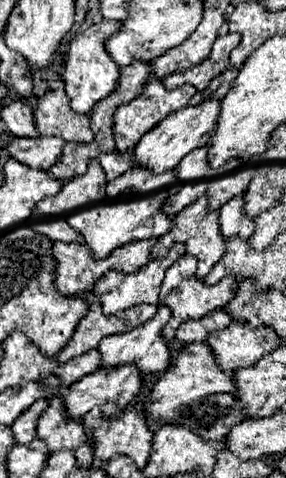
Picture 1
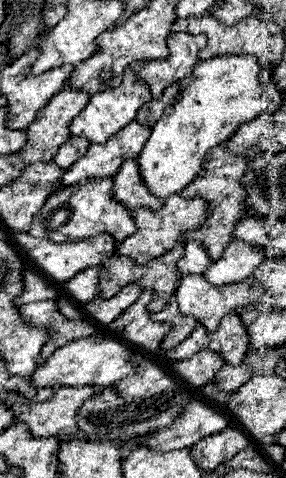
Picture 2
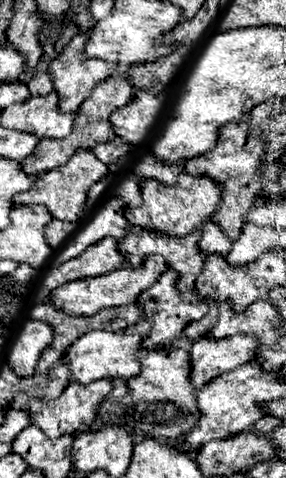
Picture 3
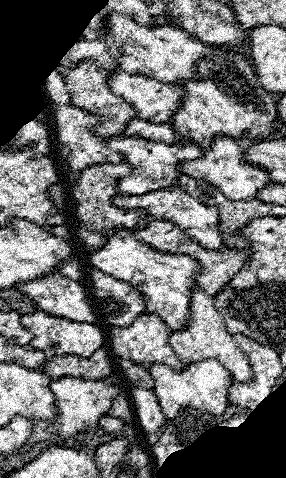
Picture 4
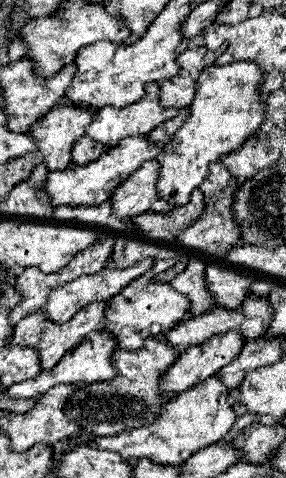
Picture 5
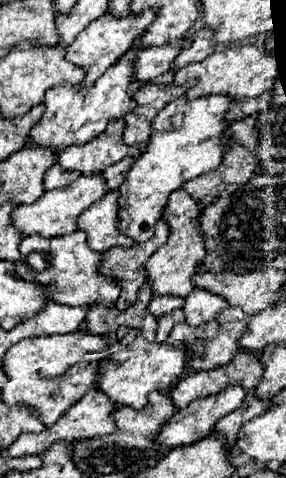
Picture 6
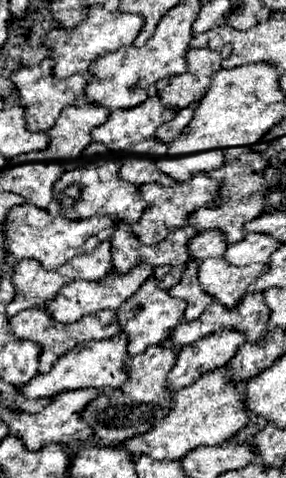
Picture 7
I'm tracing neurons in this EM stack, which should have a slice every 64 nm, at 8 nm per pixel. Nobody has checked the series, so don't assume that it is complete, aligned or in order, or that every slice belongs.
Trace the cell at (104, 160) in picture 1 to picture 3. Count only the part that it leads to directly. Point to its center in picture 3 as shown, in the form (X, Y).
(106, 152)

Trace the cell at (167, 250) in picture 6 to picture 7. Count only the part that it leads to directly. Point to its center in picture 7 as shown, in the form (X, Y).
(246, 190)

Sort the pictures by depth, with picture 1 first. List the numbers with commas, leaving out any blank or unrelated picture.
1, 4, 3, 2, 7, 5, 6

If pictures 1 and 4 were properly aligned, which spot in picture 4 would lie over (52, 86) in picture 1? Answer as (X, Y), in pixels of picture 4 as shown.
(106, 420)

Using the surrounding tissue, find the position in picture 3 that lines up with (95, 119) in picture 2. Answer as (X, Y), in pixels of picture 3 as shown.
(136, 122)

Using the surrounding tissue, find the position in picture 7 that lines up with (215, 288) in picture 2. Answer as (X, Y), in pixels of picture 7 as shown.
(242, 265)

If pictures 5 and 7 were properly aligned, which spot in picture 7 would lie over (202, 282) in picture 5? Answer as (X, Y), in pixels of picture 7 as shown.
(193, 288)

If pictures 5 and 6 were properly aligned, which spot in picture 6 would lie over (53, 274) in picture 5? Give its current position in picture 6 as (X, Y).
(22, 329)

